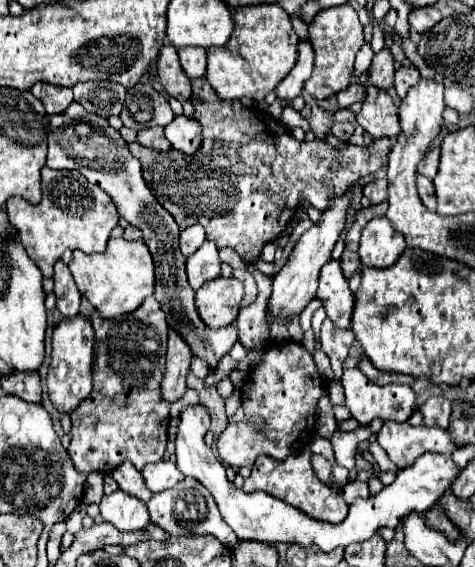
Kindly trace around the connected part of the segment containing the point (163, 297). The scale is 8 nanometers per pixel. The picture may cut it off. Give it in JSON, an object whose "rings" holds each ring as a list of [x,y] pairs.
{"rings":[[[71,103],[63,113],[49,117],[51,125],[51,139],[47,151],[47,167],[51,169],[75,169],[79,171],[89,183],[99,185],[115,203],[119,215],[127,219],[131,225],[143,231],[143,241],[149,247],[153,261],[155,261],[155,297],[163,305],[167,315],[167,323],[175,329],[191,347],[195,357],[203,359],[209,369],[213,371],[219,359],[239,341],[239,329],[235,323],[221,329],[209,329],[195,307],[195,291],[189,287],[187,273],[185,273],[185,257],[179,251],[179,225],[175,223],[173,215],[151,195],[143,179],[141,161],[129,155],[129,145],[123,143],[123,137],[117,129],[109,125],[107,119],[85,111],[79,103]]]}

